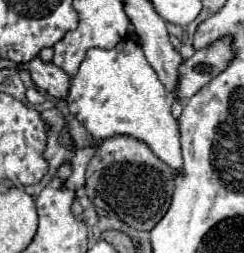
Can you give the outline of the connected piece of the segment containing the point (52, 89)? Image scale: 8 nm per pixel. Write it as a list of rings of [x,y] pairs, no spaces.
[[[34,57],[28,63],[28,71],[30,71],[30,77],[38,89],[48,91],[56,99],[64,99],[68,95],[70,77],[54,63],[46,63],[40,57]]]

